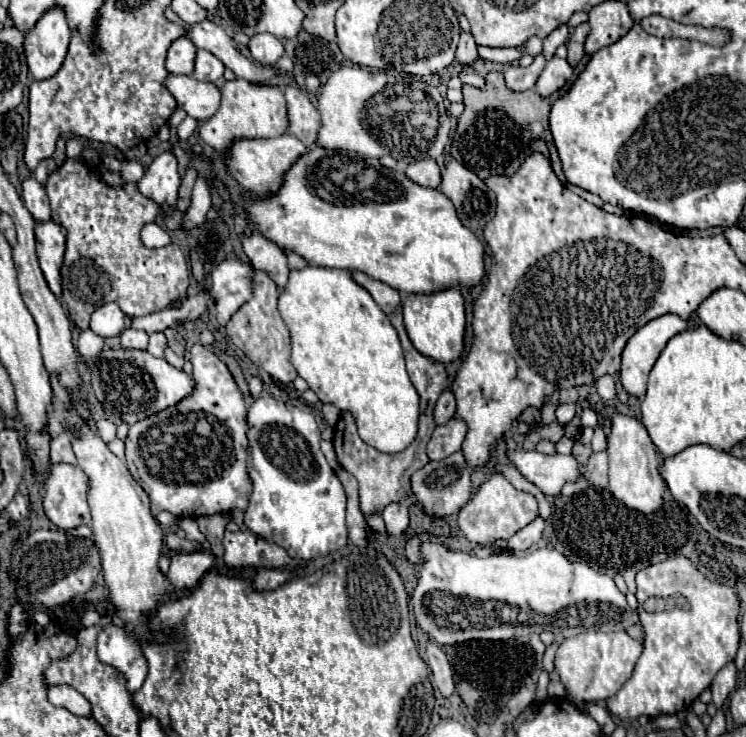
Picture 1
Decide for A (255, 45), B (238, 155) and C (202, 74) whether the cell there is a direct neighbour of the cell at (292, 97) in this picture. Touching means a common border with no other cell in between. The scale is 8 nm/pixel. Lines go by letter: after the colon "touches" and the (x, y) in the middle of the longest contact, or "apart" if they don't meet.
A: apart
B: touches (298, 138)
C: apart

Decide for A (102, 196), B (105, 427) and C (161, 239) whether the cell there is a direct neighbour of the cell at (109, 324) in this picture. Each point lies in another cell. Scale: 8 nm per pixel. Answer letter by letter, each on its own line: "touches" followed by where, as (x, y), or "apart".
A: touches (103, 304)
B: apart
C: apart

